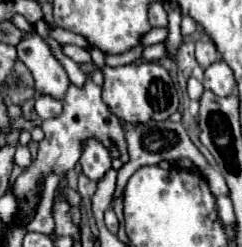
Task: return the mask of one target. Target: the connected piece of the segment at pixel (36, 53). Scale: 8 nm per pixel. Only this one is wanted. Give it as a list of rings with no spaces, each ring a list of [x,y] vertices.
[[[27,33],[17,43],[19,59],[29,67],[35,79],[35,87],[41,95],[49,95],[55,99],[63,99],[69,89],[69,77],[63,65],[53,57],[49,45],[37,35]]]

